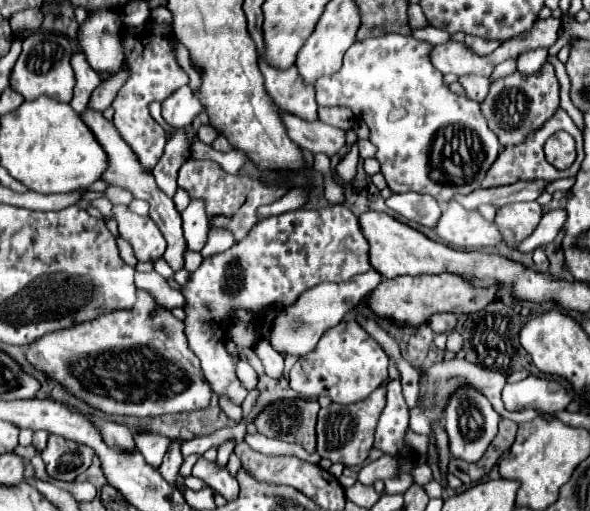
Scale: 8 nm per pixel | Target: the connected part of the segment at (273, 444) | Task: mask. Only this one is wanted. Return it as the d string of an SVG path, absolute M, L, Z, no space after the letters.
M245 433L245 441L255 449L255 451L261 451L265 455L297 455L299 459L305 459L305 461L311 461L311 463L319 463L319 455L313 453L309 455L307 451L303 451L303 447L299 445L291 445L291 443L283 443L283 441L275 441L275 439L269 439L261 433Z

